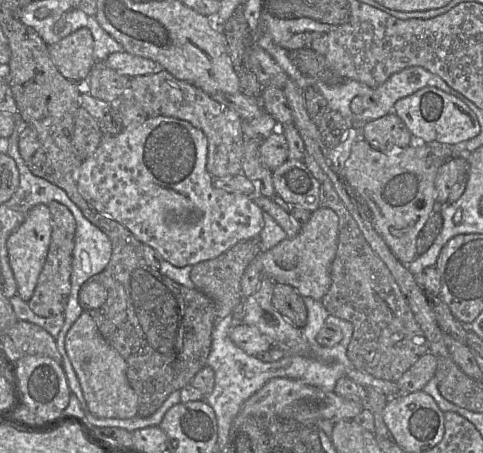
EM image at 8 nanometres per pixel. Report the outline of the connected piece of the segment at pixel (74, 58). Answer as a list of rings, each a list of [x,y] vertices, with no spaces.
[[[81,28],[61,41],[48,45],[50,58],[68,80],[82,84],[95,64],[94,39],[89,29]]]

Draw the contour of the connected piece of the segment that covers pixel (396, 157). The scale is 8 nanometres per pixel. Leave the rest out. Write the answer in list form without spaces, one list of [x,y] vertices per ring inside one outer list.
[[[360,136],[352,145],[351,154],[349,158],[347,159],[345,166],[342,170],[342,176],[346,180],[346,182],[350,185],[350,187],[356,192],[358,196],[360,196],[362,199],[365,200],[368,207],[370,208],[370,211],[372,213],[372,224],[375,228],[375,230],[380,234],[380,236],[384,239],[388,247],[391,249],[393,254],[397,257],[399,261],[401,261],[403,264],[408,266],[410,263],[412,263],[415,258],[418,256],[417,254],[417,238],[424,227],[425,223],[431,216],[431,214],[437,210],[437,202],[436,202],[436,189],[435,189],[435,179],[437,175],[437,171],[439,167],[448,159],[444,159],[440,156],[438,156],[428,144],[425,143],[417,143],[413,142],[410,146],[407,148],[401,149],[401,150],[376,150],[373,148],[367,140],[365,140],[362,136]]]

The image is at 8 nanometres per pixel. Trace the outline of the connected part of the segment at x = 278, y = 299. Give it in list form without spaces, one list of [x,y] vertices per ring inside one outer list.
[[[276,282],[272,303],[289,322],[299,328],[304,327],[307,322],[307,308],[296,289],[288,284]]]

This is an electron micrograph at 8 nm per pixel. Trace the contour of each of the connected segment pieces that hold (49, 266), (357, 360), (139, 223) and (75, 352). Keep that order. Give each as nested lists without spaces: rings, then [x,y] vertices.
[[[52,201],[48,206],[52,217],[51,242],[36,288],[28,301],[31,310],[42,317],[53,317],[61,314],[68,304],[71,293],[74,236],[76,231],[74,216],[65,205]]]
[[[307,151],[303,161],[320,182],[321,207],[332,209],[339,218],[331,285],[321,302],[331,315],[353,325],[353,335],[347,348],[347,356],[353,366],[376,378],[397,382],[422,355],[429,352],[429,341],[389,268],[366,241],[328,175]]]
[[[169,116],[148,117],[139,124],[124,128],[114,136],[102,136],[96,151],[89,158],[83,160],[78,169],[77,187],[81,195],[93,208],[124,225],[140,242],[155,249],[165,261],[176,267],[193,266],[199,262],[218,257],[240,241],[258,237],[264,227],[264,212],[251,197],[227,192],[213,186],[213,177],[207,171],[207,151],[206,135],[190,122]]]
[[[87,311],[82,312],[68,331],[65,348],[92,414],[99,418],[120,419],[138,415],[138,396],[128,381],[127,363],[101,335]]]

